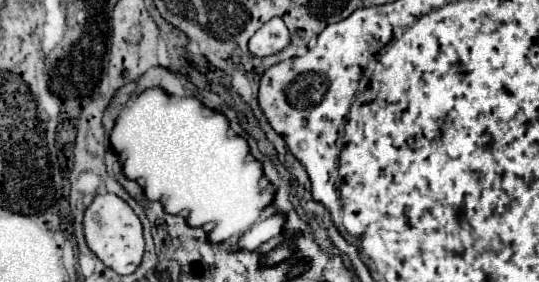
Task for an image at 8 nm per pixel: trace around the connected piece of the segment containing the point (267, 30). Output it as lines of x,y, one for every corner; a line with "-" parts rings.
275,16
255,32
255,36
249,40
249,50
255,56
263,58
281,52
287,44
289,44
289,30
285,22
279,16

